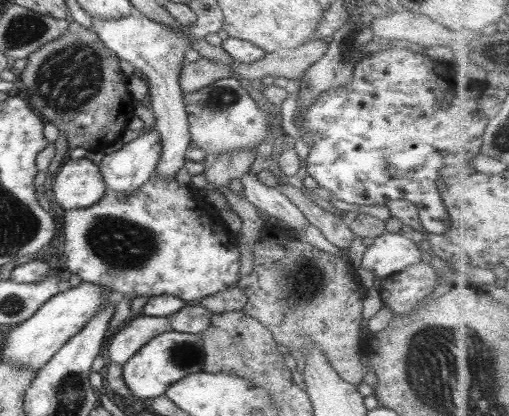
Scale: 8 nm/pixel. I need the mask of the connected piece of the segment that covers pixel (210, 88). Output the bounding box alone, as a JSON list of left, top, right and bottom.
[182,77,270,155]

